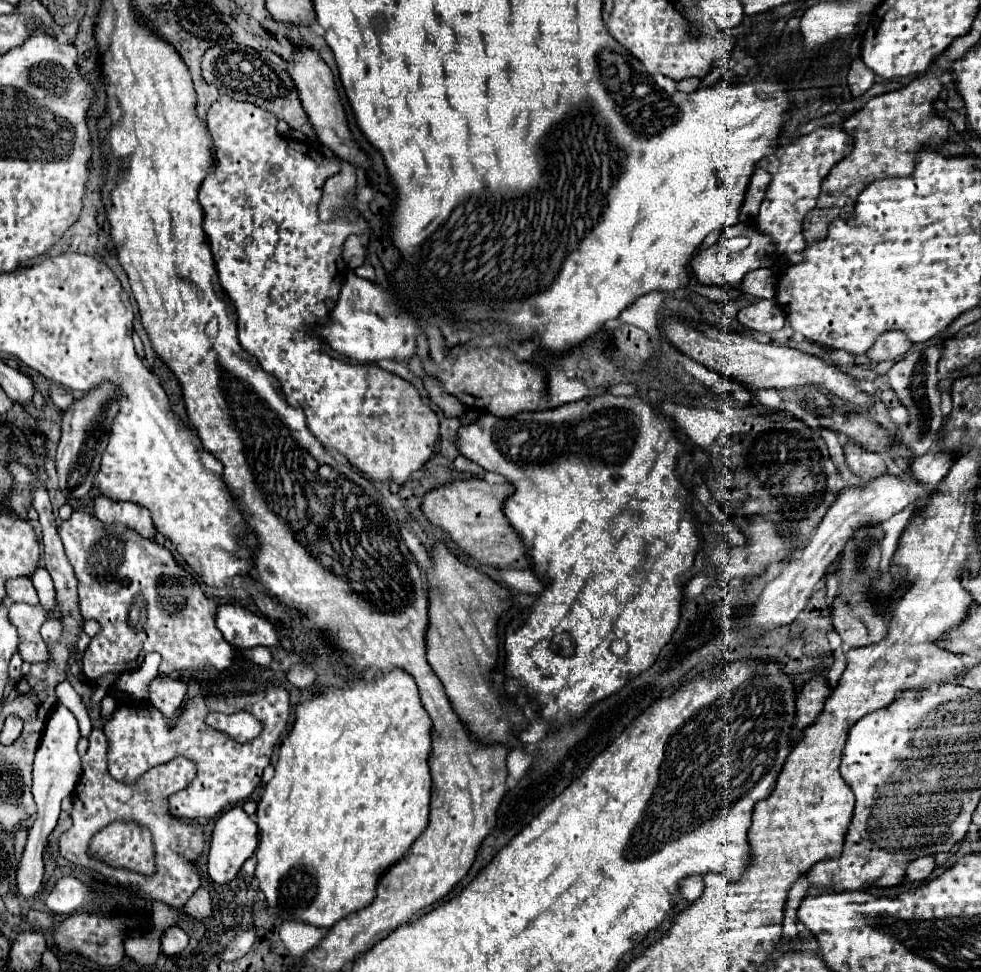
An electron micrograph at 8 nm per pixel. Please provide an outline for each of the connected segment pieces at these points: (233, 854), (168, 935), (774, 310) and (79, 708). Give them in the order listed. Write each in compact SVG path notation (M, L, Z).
M233 806L231 810L223 812L217 820L215 820L215 828L211 834L211 844L209 844L209 876L211 880L225 884L229 880L233 880L237 876L237 872L241 870L243 862L253 856L255 848L259 842L259 830L257 824L253 822L253 818L249 818L241 806Z
M167 928L163 934L163 952L165 954L179 954L181 950L185 950L189 944L189 936L183 928Z
M761 300L742 308L737 313L737 320L749 330L769 334L783 326L785 314L775 300Z
M61 682L61 686L57 686L57 690L55 690L55 696L57 696L59 704L67 706L75 714L75 718L79 722L79 728L81 728L81 736L87 738L91 734L89 714L87 714L87 708L81 704L81 698L73 690L73 686L69 682Z

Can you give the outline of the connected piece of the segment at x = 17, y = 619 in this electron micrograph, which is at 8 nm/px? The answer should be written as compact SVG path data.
M55 602L53 610L45 610L41 604L29 606L29 604L13 604L9 610L9 622L19 632L19 654L25 662L49 662L49 648L43 642L39 628L45 620L55 618L61 620L61 608Z

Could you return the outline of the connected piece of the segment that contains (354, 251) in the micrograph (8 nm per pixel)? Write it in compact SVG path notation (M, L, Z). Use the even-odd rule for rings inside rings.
M349 236L349 238L345 240L343 260L347 262L347 266L349 266L351 270L363 264L363 260L365 260L365 248L363 248L363 244L361 244L361 240L359 240L357 236Z

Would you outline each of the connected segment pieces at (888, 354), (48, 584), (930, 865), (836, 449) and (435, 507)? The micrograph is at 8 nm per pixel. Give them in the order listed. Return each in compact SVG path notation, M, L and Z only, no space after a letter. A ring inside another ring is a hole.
M887 330L877 336L875 344L867 350L867 358L871 362L881 362L881 360L897 360L905 356L915 344L909 342L907 334L901 330Z
M37 566L37 570L33 572L31 576L37 592L39 592L39 602L45 604L47 608L53 606L53 600L55 600L55 588L53 588L53 582L49 578L49 572L43 568L43 566Z
M921 856L913 862L909 862L909 866L905 870L905 878L909 882L923 882L929 878L933 868L935 868L935 856Z
M819 428L819 432L821 432L823 440L825 440L827 446L829 446L829 454L831 454L835 466L839 468L839 466L845 462L845 460L843 460L843 444L841 444L839 434L833 432L833 430L827 430L827 428Z
M479 478L455 480L427 492L421 500L421 510L431 526L445 530L451 540L479 564L493 568L529 568L529 556L521 544L521 538L509 526L503 516L501 500L505 500L513 490L507 484L487 484Z

